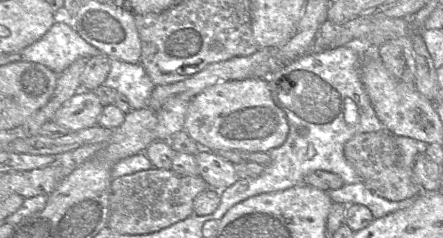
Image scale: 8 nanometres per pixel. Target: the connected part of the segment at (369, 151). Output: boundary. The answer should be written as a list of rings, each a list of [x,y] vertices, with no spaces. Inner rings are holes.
[[[387,131],[356,134],[344,144],[343,153],[360,176],[361,182],[377,196],[390,201],[402,201],[422,192],[412,167],[403,163],[395,136]]]

